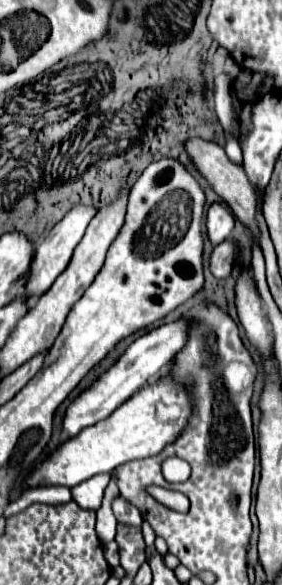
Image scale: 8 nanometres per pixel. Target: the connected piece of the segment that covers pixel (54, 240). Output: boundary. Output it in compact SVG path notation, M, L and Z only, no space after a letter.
M76 204L66 216L64 220L60 220L52 230L50 234L44 238L44 242L36 248L36 258L32 262L32 278L28 280L28 286L26 286L26 296L32 298L32 296L40 296L44 294L52 282L66 270L66 266L70 264L70 258L74 254L74 248L80 244L84 232L86 232L86 226L90 224L90 220L96 216L98 208L94 206L86 206L86 204Z

